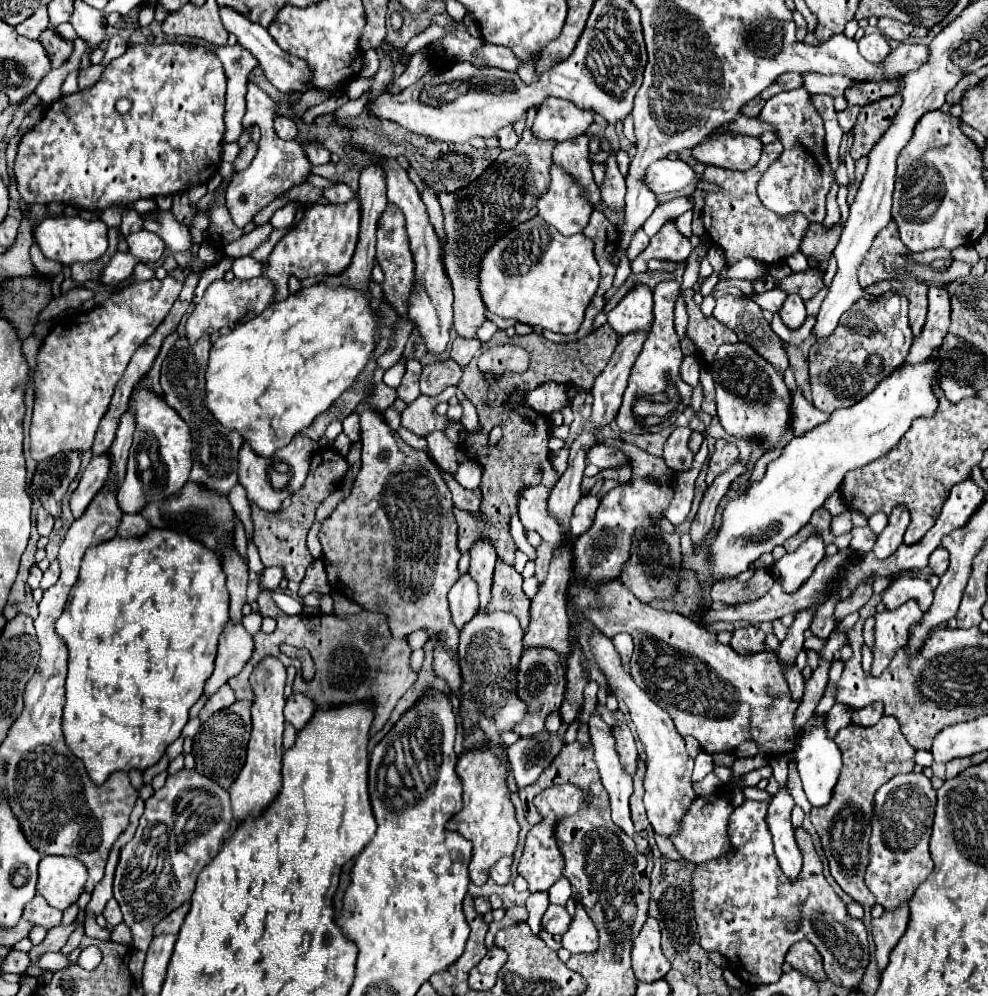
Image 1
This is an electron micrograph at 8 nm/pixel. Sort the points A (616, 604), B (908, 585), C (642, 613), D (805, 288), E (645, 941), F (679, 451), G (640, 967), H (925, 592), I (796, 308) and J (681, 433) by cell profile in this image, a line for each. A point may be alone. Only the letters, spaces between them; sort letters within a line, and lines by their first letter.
A C
B H
D
E G
F J
I

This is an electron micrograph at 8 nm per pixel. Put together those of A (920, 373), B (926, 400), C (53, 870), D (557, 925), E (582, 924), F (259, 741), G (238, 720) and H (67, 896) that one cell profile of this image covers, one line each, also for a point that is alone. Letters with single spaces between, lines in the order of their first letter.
A B
C H
D
E
F
G

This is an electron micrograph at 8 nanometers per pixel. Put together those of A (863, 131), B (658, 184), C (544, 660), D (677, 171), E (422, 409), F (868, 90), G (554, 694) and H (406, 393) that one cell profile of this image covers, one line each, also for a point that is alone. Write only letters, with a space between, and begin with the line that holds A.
A
B D
C G
E
F
H

